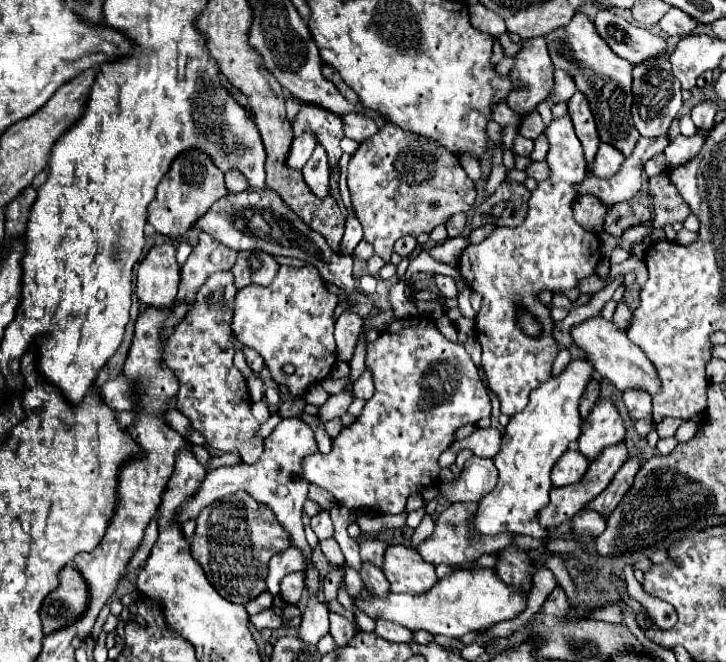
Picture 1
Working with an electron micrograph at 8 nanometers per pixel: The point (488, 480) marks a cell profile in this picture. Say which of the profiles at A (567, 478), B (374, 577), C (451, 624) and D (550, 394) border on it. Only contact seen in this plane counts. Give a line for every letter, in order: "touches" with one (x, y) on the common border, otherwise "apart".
A: apart
B: apart
C: apart
D: touches (496, 480)

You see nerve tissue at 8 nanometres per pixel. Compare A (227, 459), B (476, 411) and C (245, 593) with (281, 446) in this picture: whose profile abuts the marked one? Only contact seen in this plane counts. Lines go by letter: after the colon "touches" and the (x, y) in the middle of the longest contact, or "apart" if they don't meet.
A: touches (225, 466)
B: touches (302, 467)
C: touches (256, 501)

